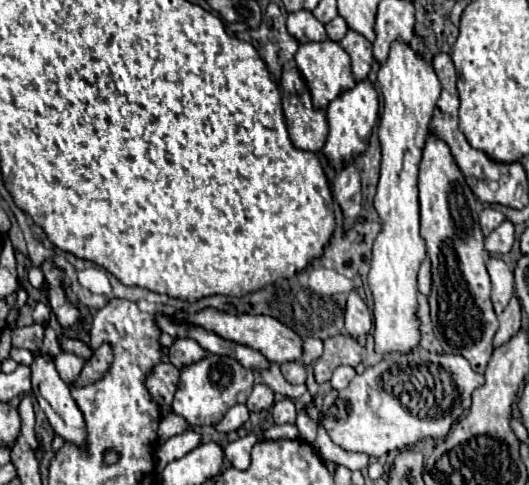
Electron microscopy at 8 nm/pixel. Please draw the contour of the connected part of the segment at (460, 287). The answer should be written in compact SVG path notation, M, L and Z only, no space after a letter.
M433 132L423 148L419 168L421 236L427 242L427 256L433 264L433 290L429 296L435 338L447 354L463 354L471 368L485 372L493 354L497 316L489 298L491 282L485 270L483 234L479 228L479 202L455 164L449 146Z

